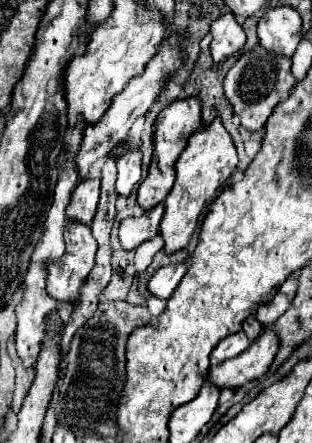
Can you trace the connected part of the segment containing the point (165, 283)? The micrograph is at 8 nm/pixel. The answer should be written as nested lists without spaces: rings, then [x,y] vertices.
[[[185,262],[163,266],[149,280],[149,292],[153,296],[159,296],[159,298],[167,300],[167,298],[171,298],[171,294],[175,292],[175,288],[179,286],[179,282],[183,280],[185,274],[187,274],[187,264]]]

